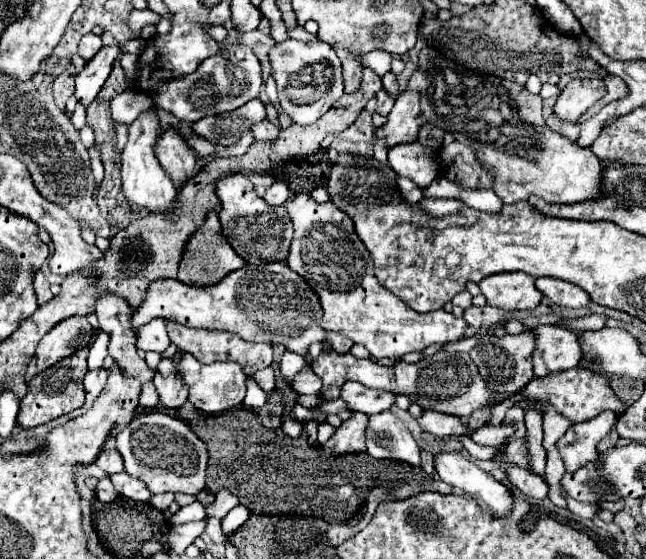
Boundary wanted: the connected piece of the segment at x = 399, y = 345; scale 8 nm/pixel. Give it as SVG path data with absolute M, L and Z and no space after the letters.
M296 193L284 201L284 207L294 225L294 241L286 265L318 293L324 311L322 329L350 337L354 343L364 345L376 359L402 357L434 343L452 343L464 337L464 319L444 309L426 315L416 313L376 281L370 253L358 239L352 219L334 203L316 203L308 193Z

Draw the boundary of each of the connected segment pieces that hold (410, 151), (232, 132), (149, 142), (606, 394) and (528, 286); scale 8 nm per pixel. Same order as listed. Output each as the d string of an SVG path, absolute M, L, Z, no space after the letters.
M414 141L410 145L396 145L388 151L390 167L400 175L412 179L418 187L428 187L440 173L430 147Z
M254 99L254 101L248 101L246 105L242 105L242 109L236 109L234 113L202 117L200 121L192 123L190 129L194 135L198 135L202 139L228 147L240 135L244 135L252 125L260 123L264 117L266 117L264 103L260 99Z
M148 109L128 125L128 141L122 151L122 191L130 203L148 207L152 213L170 211L178 201L174 183L170 181L170 177L166 177L164 169L158 165L154 157L154 141L158 141L158 133L162 133L158 117L154 109Z
M580 367L550 375L544 381L534 379L532 383L526 385L522 395L526 395L528 399L534 399L538 403L544 403L548 399L556 407L556 411L560 411L572 423L588 421L588 419L596 417L598 413L602 413L604 409L610 409L610 411L620 411L622 409L622 401L618 401L618 397L610 389L608 381L602 375L596 375L596 373L580 369Z
M496 273L480 283L480 291L488 305L514 311L514 309L534 309L542 301L542 293L534 287L534 277L528 273Z

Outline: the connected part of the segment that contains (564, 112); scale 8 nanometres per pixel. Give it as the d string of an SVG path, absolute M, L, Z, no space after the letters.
M572 79L560 93L554 115L560 121L576 123L586 109L606 95L606 85L602 79Z

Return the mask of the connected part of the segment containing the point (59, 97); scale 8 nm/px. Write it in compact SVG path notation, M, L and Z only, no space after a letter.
M64 71L54 79L54 99L60 109L66 109L66 99L74 93L74 71Z

